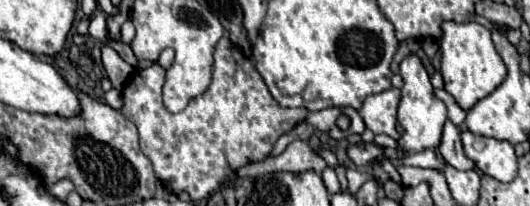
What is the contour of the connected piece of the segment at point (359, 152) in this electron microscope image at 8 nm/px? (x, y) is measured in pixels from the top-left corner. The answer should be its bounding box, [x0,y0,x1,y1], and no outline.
[346,142,382,166]

